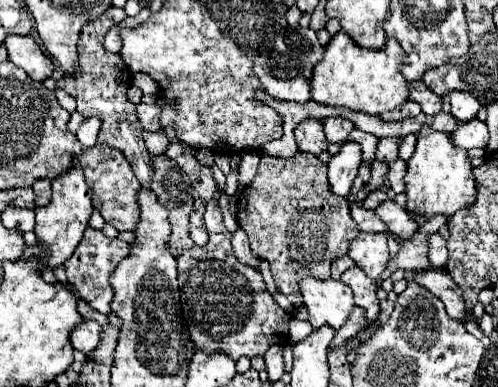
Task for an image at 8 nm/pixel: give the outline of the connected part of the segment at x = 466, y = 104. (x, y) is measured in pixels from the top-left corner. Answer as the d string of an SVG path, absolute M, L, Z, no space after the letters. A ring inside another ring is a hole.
M451 91L449 93L451 99L451 113L457 121L471 121L475 119L477 111L481 109L481 103L477 101L477 97L473 97L471 93L463 93L463 91Z

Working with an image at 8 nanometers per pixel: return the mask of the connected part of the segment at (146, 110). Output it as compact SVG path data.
M147 103L137 105L137 117L139 117L145 131L159 131L161 129L159 115L161 115L161 109L157 105L147 105Z

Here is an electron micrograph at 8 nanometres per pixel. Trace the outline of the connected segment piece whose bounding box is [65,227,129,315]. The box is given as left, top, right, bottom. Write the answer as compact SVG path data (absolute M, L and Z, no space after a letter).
M87 227L85 233L83 233L81 243L75 249L75 253L65 261L65 271L67 271L69 283L75 285L79 289L81 299L85 299L99 313L107 315L111 311L109 303L111 303L111 297L113 297L113 289L109 285L109 275L127 253L129 253L127 243L123 243L119 239L109 239L101 231Z

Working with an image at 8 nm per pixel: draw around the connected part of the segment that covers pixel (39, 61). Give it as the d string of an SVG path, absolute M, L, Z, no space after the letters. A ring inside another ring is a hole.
M9 35L5 37L9 61L25 69L33 81L45 81L55 71L53 61L41 51L31 35Z

